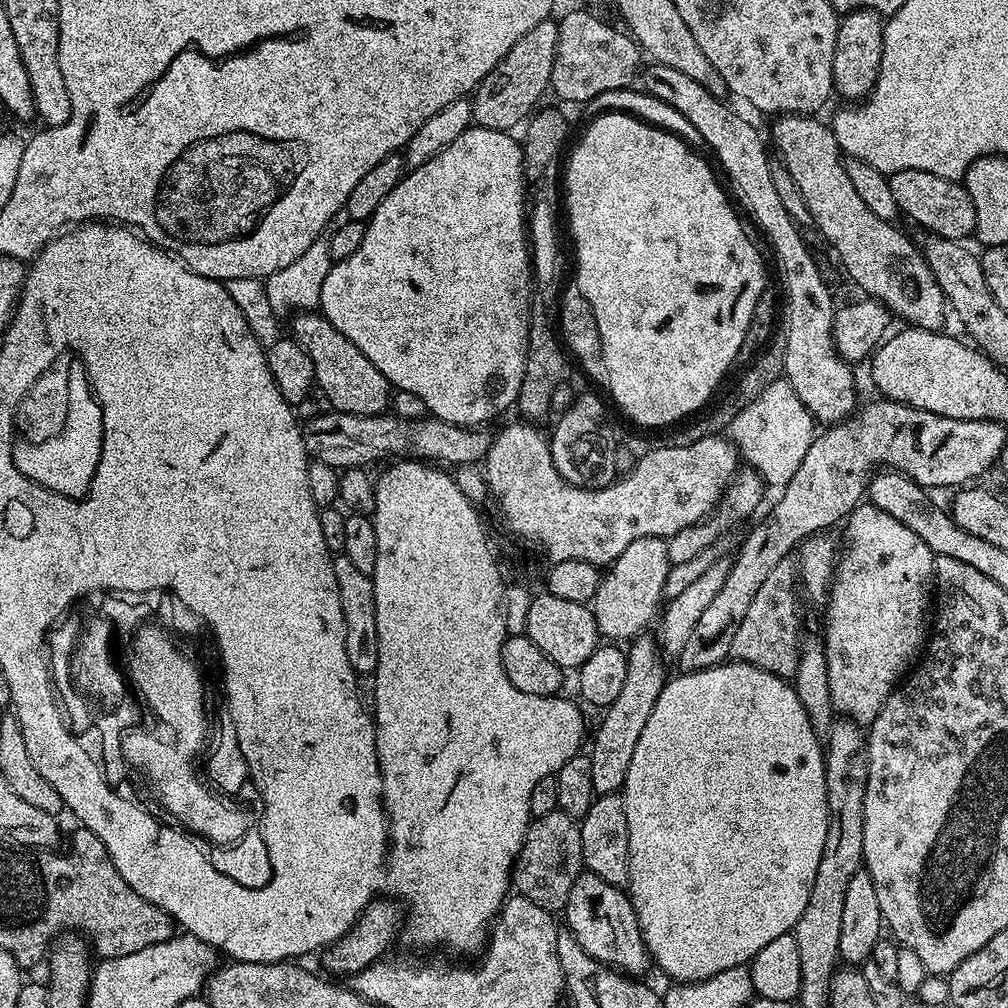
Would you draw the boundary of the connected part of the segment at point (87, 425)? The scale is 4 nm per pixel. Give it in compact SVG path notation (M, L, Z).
M82 386L82 402L78 402L78 400L74 402L74 408L70 412L70 422L68 422L68 428L62 434L62 438L50 440L42 446L22 446L18 453L12 455L12 460L15 462L15 468L23 476L42 485L43 488L62 494L64 497L83 499L97 472L103 441L102 412L92 404L92 400L86 396L86 390Z

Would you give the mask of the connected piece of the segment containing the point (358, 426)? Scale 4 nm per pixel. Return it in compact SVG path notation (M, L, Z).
M327 410L321 416L312 416L302 424L302 442L309 457L337 470L364 468L383 456L388 458L411 458L421 462L448 464L476 464L483 461L492 444L493 433L483 427L463 428L450 422L442 422L431 414L419 418L381 414L359 416L349 412Z

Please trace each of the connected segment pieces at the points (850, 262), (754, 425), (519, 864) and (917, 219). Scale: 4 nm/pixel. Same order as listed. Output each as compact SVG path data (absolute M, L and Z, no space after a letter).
M784 114L772 128L772 138L776 148L780 151L779 163L790 172L790 178L798 185L802 198L806 198L806 206L812 215L815 231L820 231L832 243L836 256L842 267L848 271L848 276L861 288L865 297L878 300L887 306L893 317L900 316L909 325L918 328L943 329L946 301L930 266L924 261L923 251L916 248L899 232L893 221L878 218L878 214L870 214L866 202L858 198L858 190L850 182L844 172L844 160L838 142L834 138L831 127L824 124L820 118L813 118L808 114Z
M777 382L766 386L758 398L754 398L730 422L726 430L741 457L748 460L753 469L759 472L765 485L782 490L794 478L798 466L802 466L802 458L806 458L806 450L810 450L812 440L818 434L817 421L812 419L810 410L798 398L798 394L790 391L787 383Z
M559 810L535 817L528 825L522 850L512 865L512 884L515 891L534 902L534 906L542 906L542 910L560 914L568 901L570 886L574 886L583 871L585 867L579 823Z
M898 170L888 176L888 185L894 202L898 202L900 216L909 216L918 227L925 228L925 233L957 242L967 241L967 236L975 233L974 202L970 202L970 194L963 183L938 178L938 174L926 170Z

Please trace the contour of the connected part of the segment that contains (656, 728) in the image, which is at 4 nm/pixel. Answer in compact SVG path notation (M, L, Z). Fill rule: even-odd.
M725 662L701 672L676 674L673 680L671 677L665 683L638 737L638 746L634 746L634 758L630 758L630 770L626 770L622 795L626 802L626 830L630 830L626 891L632 900L644 945L652 955L655 967L673 976L673 981L697 984L699 980L710 978L722 970L730 970L739 964L747 965L758 950L766 946L766 942L774 942L774 938L782 938L795 929L810 899L810 886L818 874L822 846L826 846L828 807L824 749L825 745L816 736L798 694L785 677L770 674L758 666Z

